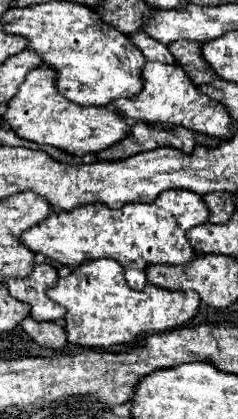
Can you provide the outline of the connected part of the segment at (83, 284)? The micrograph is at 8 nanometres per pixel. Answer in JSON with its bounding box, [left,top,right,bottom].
[48,258,200,350]

